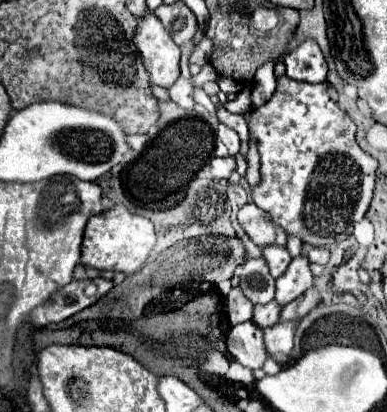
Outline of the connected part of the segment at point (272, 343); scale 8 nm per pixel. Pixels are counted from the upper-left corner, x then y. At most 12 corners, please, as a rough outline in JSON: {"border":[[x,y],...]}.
{"border":[[295,325],[265,329],[269,357],[289,355]]}

